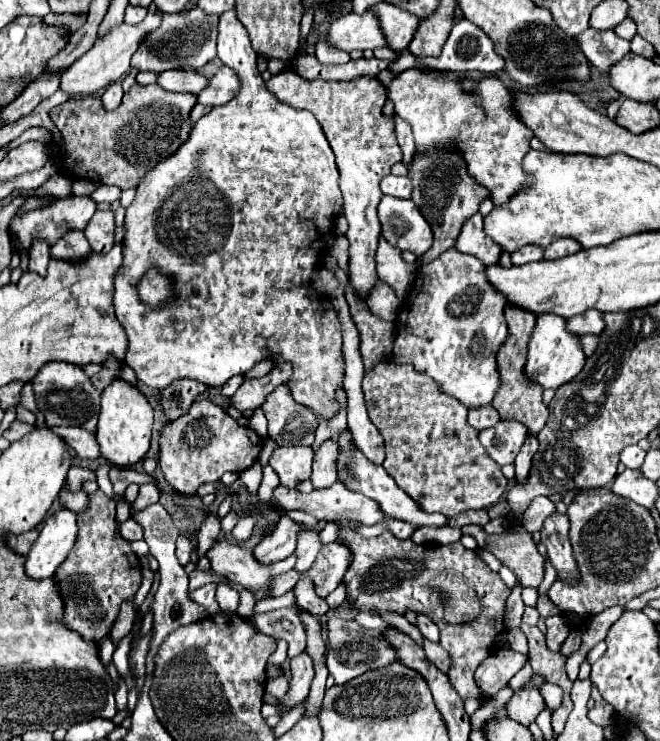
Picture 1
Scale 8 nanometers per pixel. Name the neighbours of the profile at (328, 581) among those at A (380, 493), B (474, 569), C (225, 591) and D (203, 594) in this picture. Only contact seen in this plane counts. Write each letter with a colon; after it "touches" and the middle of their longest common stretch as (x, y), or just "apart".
A: apart
B: touches (350, 552)
C: apart
D: apart

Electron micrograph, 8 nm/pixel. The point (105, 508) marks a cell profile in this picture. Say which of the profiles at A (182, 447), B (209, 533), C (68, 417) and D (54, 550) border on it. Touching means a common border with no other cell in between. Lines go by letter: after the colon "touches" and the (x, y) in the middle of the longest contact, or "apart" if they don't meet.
A: apart
B: apart
C: apart
D: touches (73, 546)

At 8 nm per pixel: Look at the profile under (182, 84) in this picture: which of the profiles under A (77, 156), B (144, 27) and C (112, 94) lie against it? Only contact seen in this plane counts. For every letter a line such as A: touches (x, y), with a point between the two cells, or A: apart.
A: touches (175, 92)
B: apart
C: apart

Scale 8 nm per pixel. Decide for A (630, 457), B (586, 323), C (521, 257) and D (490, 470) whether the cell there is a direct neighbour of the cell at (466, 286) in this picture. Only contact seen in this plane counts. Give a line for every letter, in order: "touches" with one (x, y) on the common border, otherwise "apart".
A: apart
B: apart
C: apart
D: touches (434, 380)

